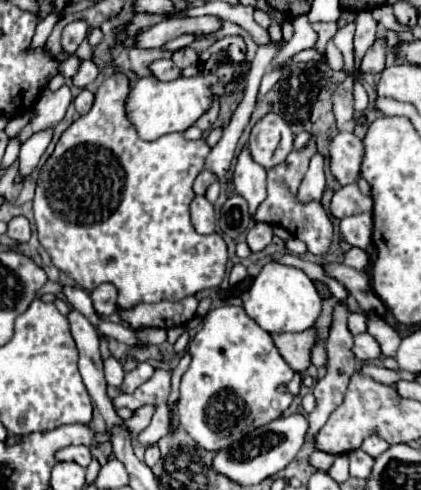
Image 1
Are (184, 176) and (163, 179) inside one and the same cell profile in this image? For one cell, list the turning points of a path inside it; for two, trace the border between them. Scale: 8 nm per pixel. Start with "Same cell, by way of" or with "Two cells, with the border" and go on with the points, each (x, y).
Same cell, by way of (174, 177)

